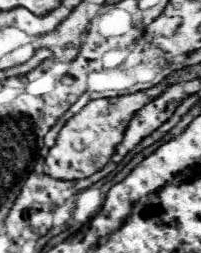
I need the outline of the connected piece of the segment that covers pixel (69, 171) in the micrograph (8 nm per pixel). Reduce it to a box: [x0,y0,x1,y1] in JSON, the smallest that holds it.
[44,84,160,180]

